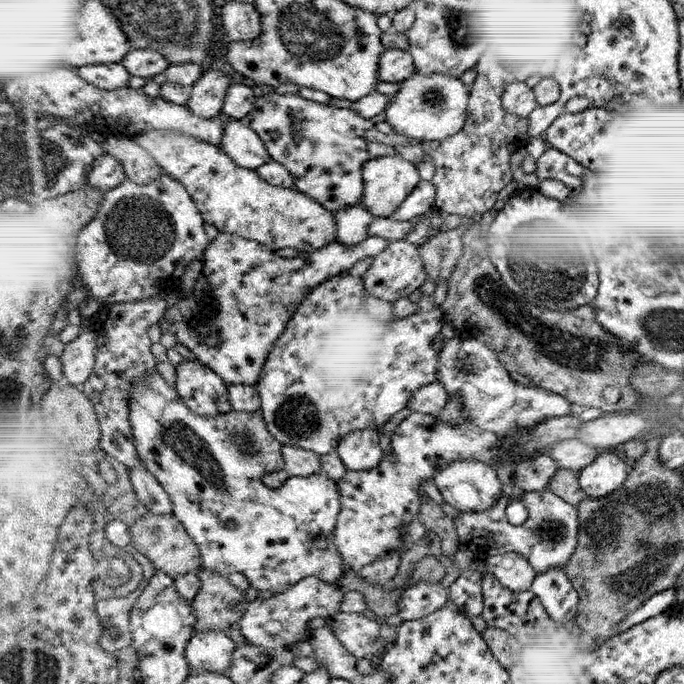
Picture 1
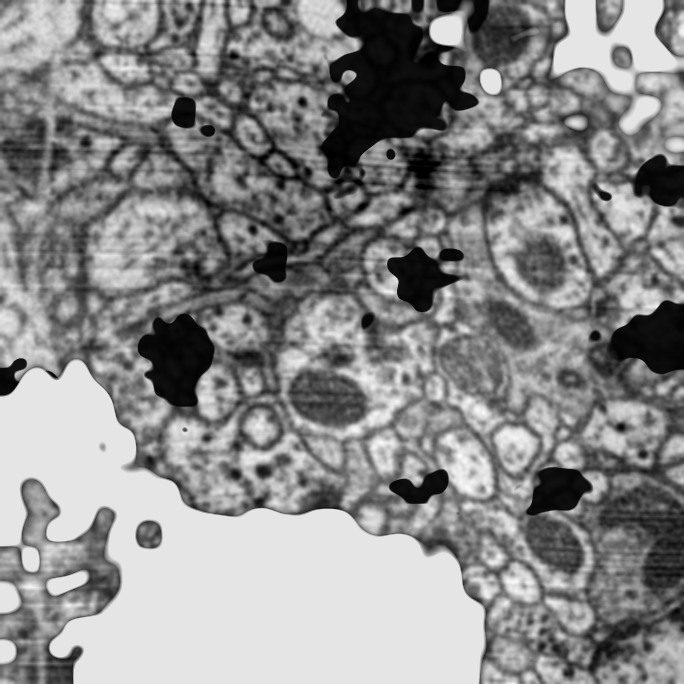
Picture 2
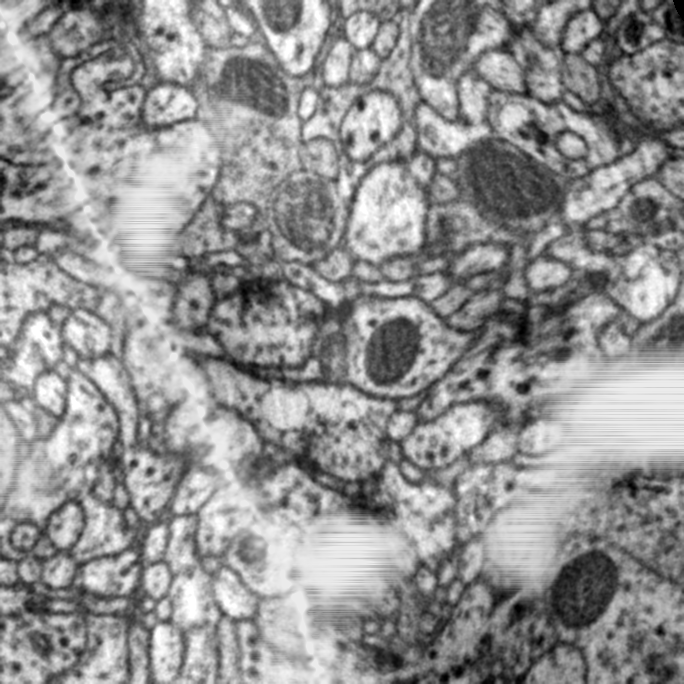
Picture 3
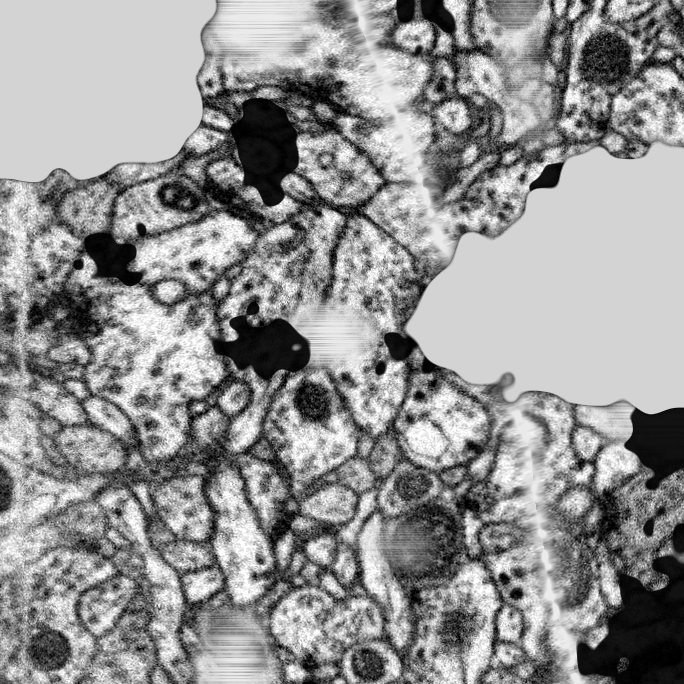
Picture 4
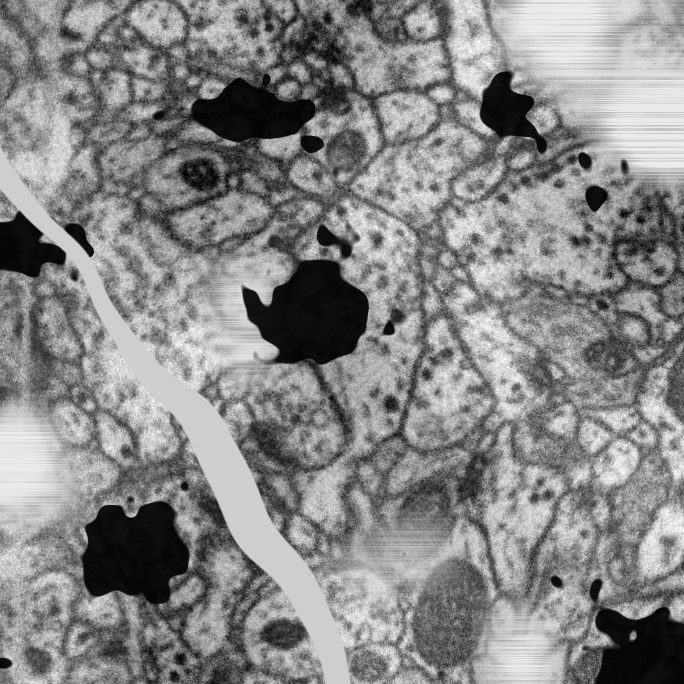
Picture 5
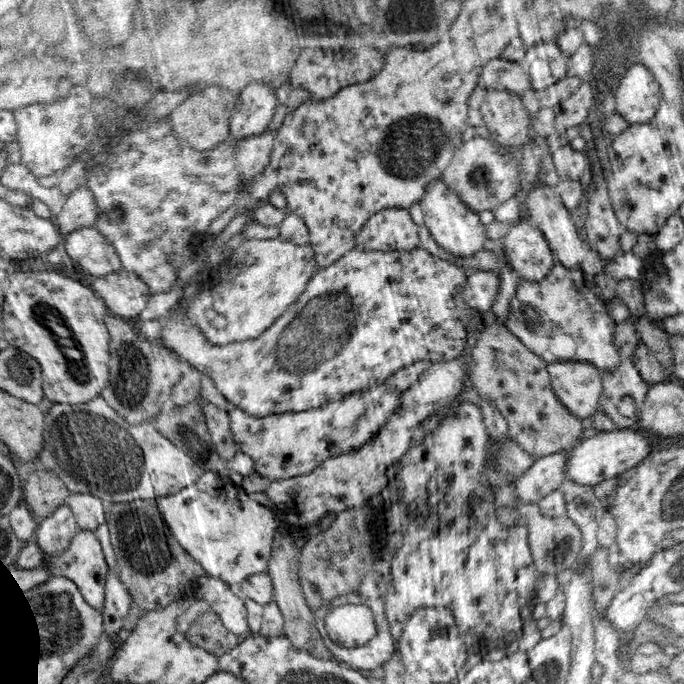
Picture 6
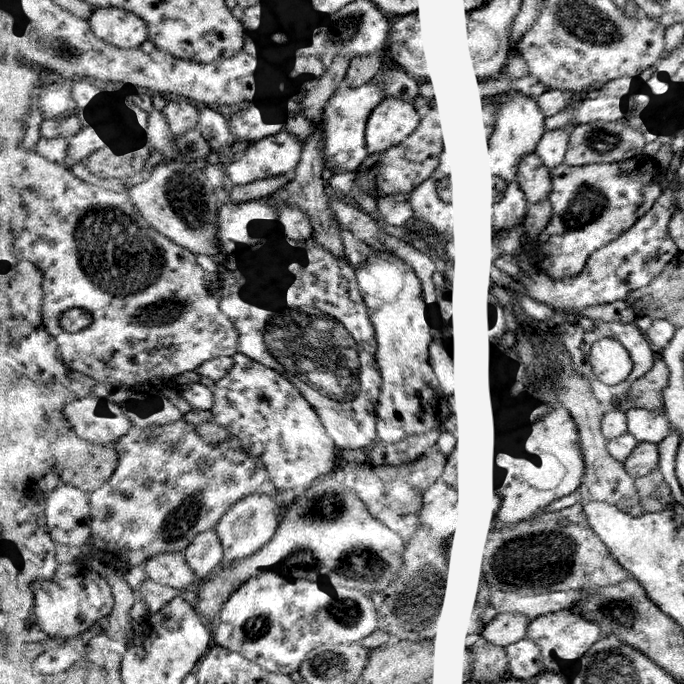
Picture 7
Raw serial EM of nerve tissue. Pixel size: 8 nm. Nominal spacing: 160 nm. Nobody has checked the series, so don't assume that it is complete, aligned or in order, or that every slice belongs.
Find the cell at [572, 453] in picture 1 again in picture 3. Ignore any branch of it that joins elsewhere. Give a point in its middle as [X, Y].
[335, 67]

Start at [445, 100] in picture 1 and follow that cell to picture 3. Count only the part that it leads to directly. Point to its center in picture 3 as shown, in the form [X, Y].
[88, 333]

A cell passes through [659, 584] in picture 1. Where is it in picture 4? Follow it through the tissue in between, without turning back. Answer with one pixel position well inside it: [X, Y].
[640, 519]

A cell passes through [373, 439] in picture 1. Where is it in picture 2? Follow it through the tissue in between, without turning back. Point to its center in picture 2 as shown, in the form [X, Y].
[384, 448]

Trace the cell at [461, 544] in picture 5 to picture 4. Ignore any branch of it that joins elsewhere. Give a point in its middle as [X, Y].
[455, 629]

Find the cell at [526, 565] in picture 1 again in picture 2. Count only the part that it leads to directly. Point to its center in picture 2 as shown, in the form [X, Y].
[520, 583]

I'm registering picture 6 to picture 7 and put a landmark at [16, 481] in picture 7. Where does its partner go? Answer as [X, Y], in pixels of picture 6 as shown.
[176, 63]

